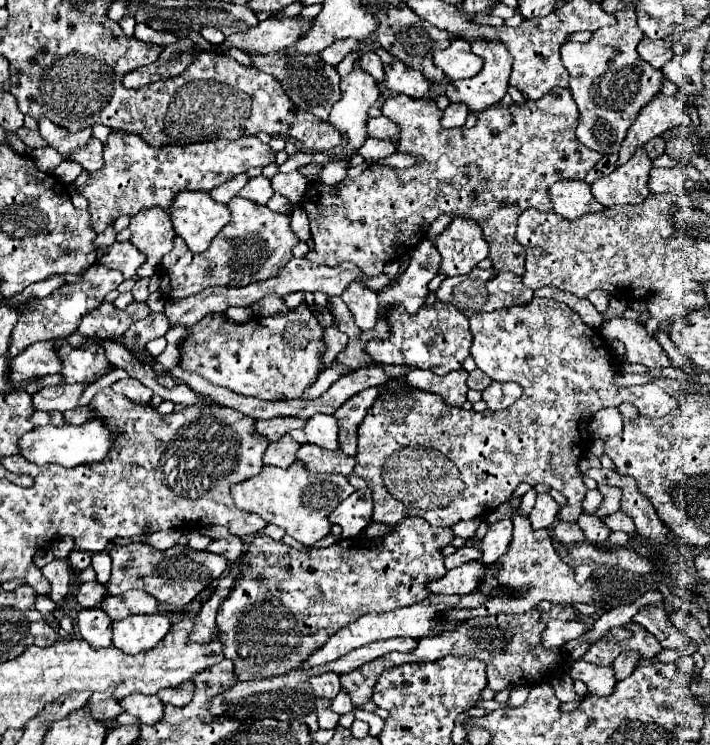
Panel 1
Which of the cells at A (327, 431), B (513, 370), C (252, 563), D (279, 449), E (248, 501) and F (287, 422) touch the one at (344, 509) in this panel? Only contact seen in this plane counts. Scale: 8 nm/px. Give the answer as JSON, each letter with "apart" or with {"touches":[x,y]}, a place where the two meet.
{"A":"apart","B":{"touches":[372,501]},"C":{"touches":[351,536]},"D":"apart","E":{"touches":[337,506]},"F":"apart"}

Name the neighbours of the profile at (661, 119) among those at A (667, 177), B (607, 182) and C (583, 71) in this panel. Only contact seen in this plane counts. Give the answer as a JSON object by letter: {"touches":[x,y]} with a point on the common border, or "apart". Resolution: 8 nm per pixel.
{"A":"apart","B":{"touches":[631,156]},"C":{"touches":[635,120]}}

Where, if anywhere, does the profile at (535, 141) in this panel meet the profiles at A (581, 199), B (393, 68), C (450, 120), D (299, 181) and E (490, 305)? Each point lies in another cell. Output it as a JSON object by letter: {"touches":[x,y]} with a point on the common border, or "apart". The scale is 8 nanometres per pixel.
{"A":{"touches":[558,181]},"B":{"touches":[408,95]},"C":{"touches":[446,127]},"D":{"touches":[306,185]},"E":{"touches":[507,271]}}

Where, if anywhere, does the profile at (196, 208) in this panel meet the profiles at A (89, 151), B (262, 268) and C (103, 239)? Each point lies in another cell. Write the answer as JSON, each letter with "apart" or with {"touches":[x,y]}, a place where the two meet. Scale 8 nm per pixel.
{"A":"apart","B":{"touches":[211,240]},"C":"apart"}

